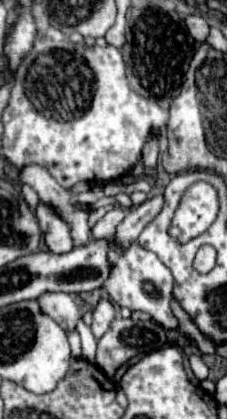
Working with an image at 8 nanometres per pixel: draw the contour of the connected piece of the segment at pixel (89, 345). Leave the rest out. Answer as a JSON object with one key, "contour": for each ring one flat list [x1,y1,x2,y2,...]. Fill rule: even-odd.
{"contour":[[82,320,78,322,76,330,80,332,80,338,82,338,82,356,90,362,94,362,94,354,96,354,96,338,90,330,90,326,86,326]]}

